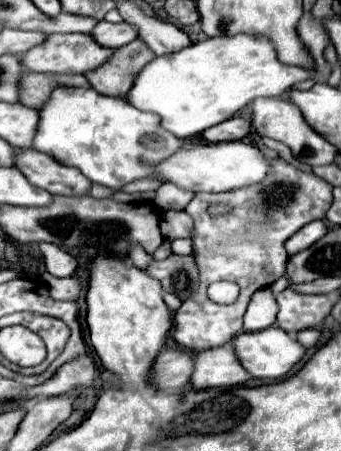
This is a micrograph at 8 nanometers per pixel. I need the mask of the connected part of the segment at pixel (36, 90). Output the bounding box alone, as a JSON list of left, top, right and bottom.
[19,71,89,109]

